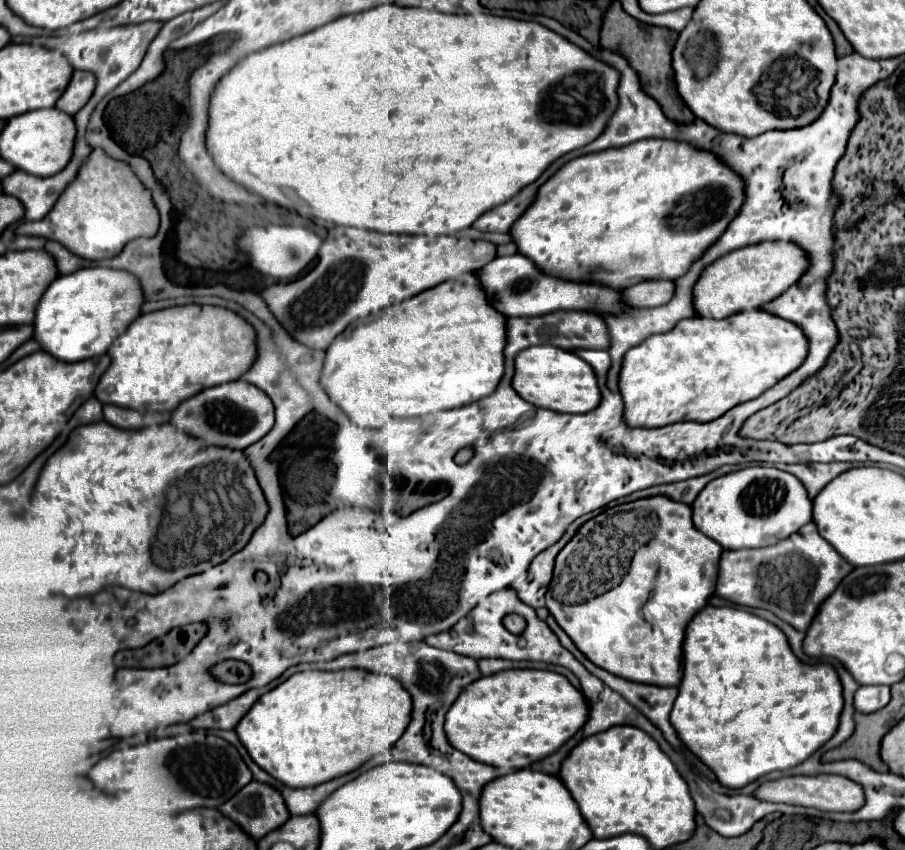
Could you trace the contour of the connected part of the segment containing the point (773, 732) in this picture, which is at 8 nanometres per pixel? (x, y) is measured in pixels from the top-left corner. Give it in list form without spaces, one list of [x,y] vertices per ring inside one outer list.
[[[706,606],[690,620],[684,640],[684,678],[670,722],[680,740],[716,772],[722,786],[742,788],[768,772],[802,764],[836,734],[842,708],[842,684],[836,670],[826,662],[800,662],[778,626],[730,606]]]

